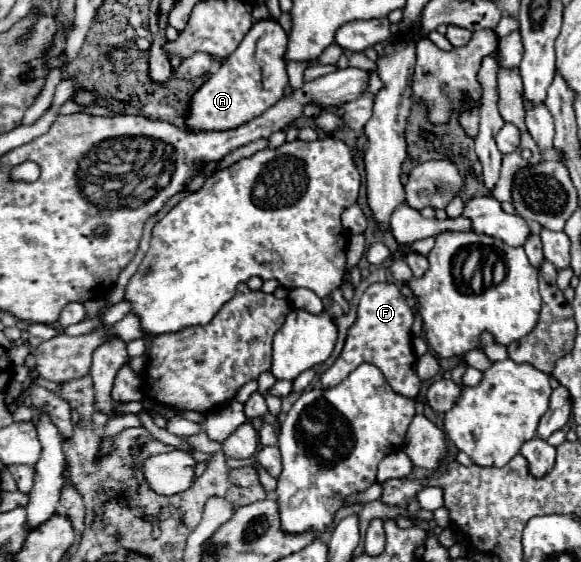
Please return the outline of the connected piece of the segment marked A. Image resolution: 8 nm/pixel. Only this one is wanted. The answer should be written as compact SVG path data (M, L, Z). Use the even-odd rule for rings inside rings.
M268 18L254 22L254 26L244 36L240 46L220 64L216 72L212 72L206 78L206 82L190 98L190 106L184 116L186 130L190 132L234 130L258 118L268 108L272 108L284 96L284 90L288 86L284 60L286 42L288 36L276 20Z

